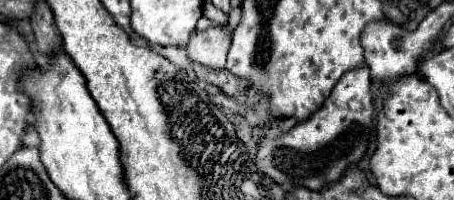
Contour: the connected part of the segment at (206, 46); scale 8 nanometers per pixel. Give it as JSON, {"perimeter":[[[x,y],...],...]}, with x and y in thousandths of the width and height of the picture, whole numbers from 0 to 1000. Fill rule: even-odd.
{"perimeter":[[[463,130],[449,160],[427,160],[410,230],[414,290],[432,320],[489,350],[498,320],[498,270],[507,240],[502,140]]]}

